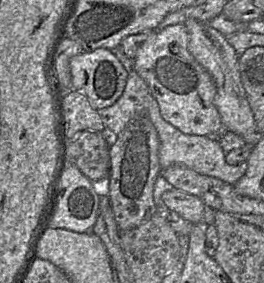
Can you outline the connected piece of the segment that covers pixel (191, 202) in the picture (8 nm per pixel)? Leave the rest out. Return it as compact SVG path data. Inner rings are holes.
M174 188L168 190L163 194L162 200L170 211L177 213L192 224L211 225L215 220L214 209L206 205L199 197L182 190Z

